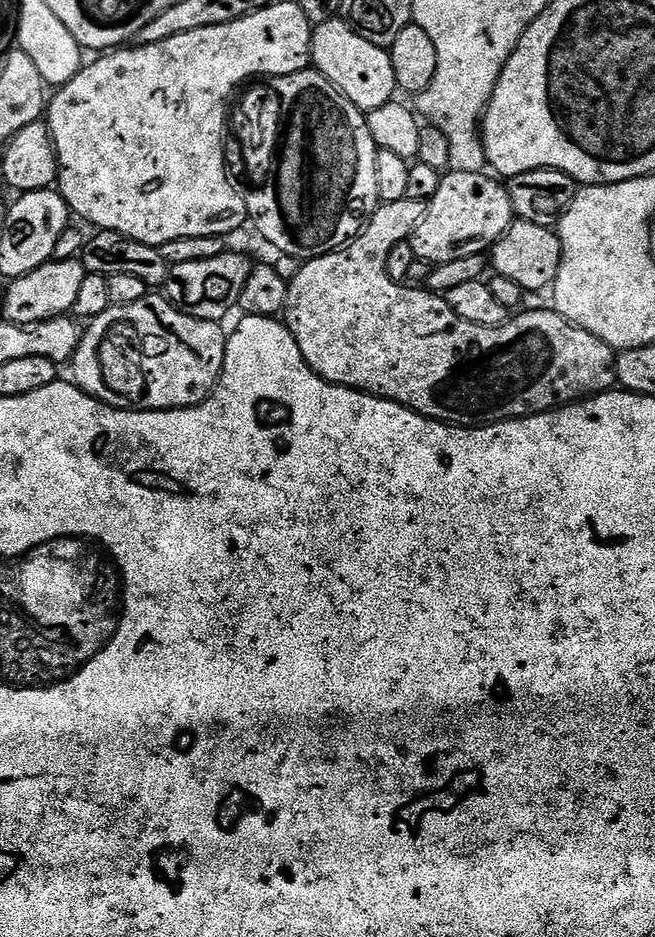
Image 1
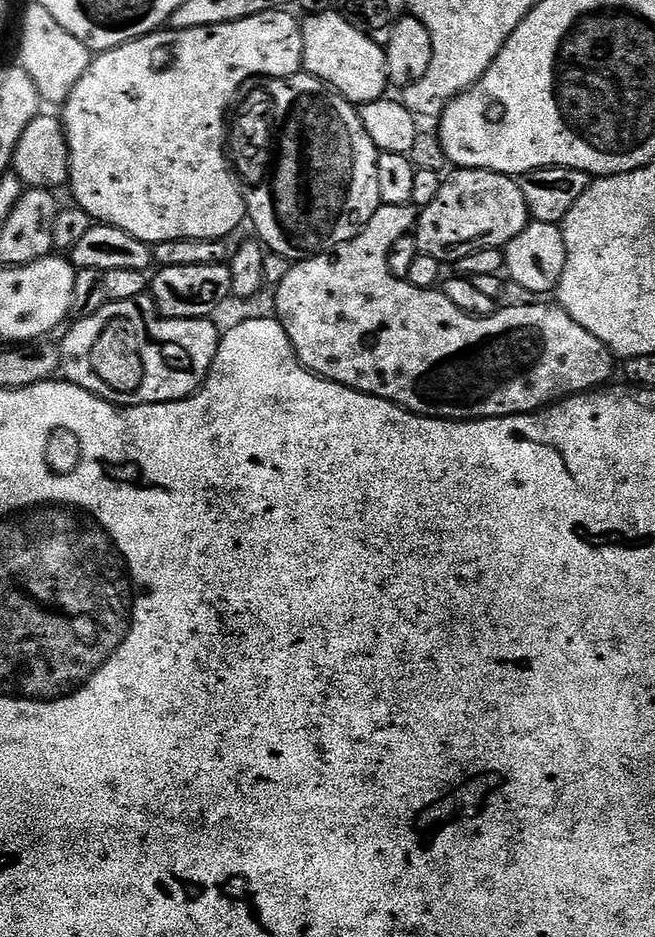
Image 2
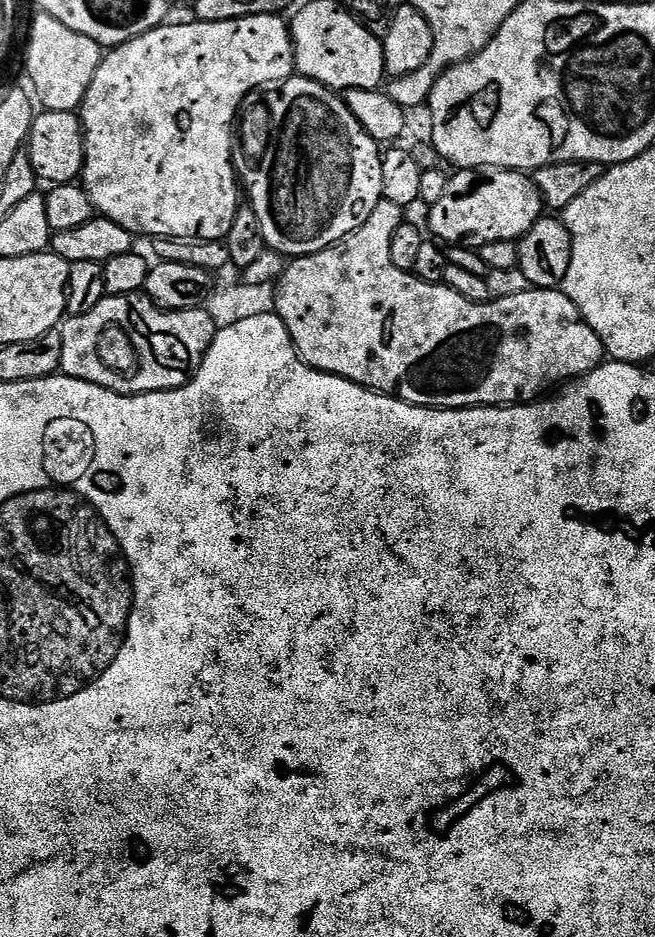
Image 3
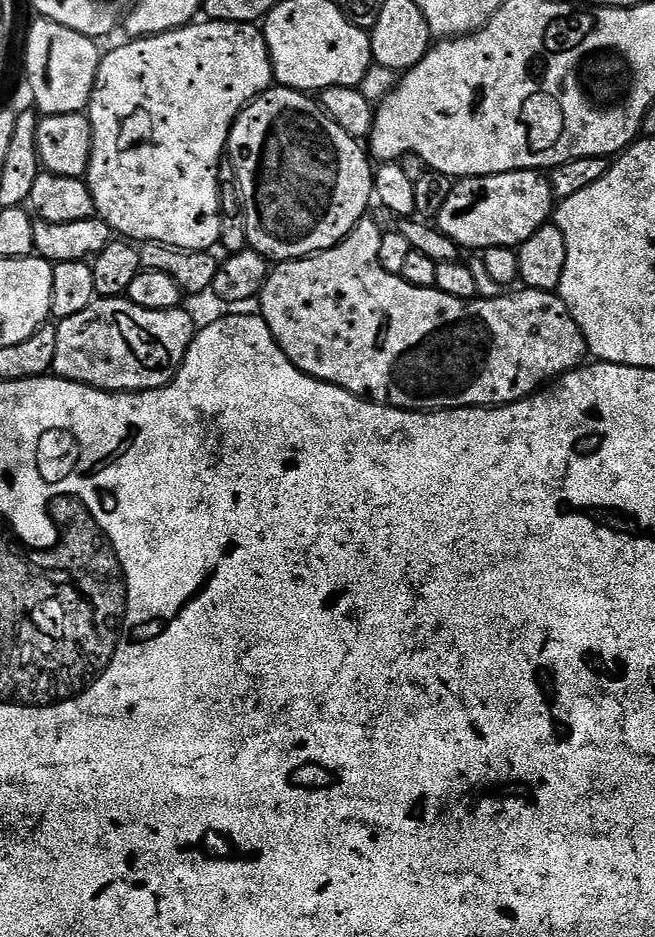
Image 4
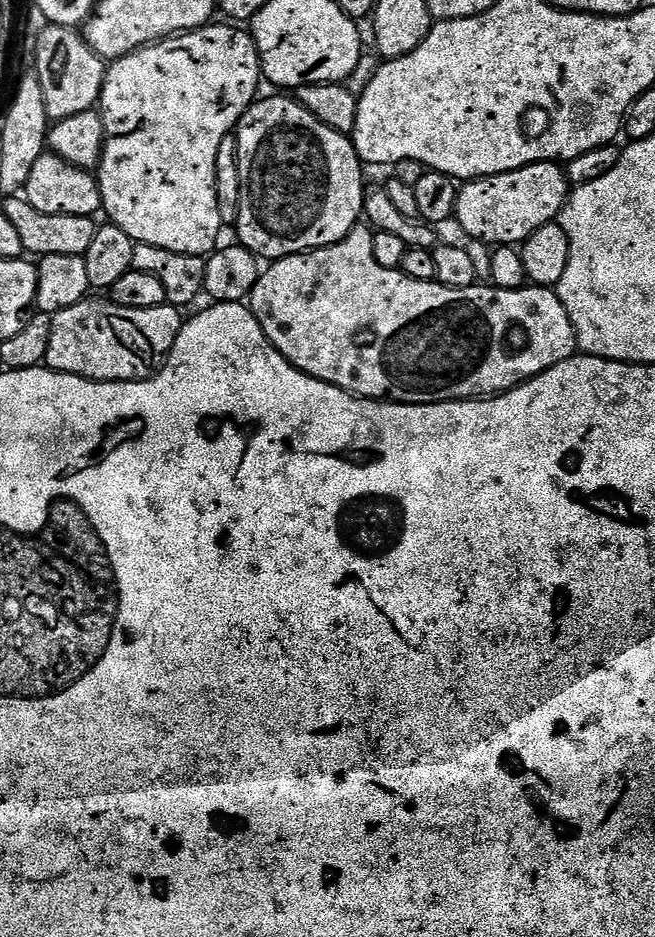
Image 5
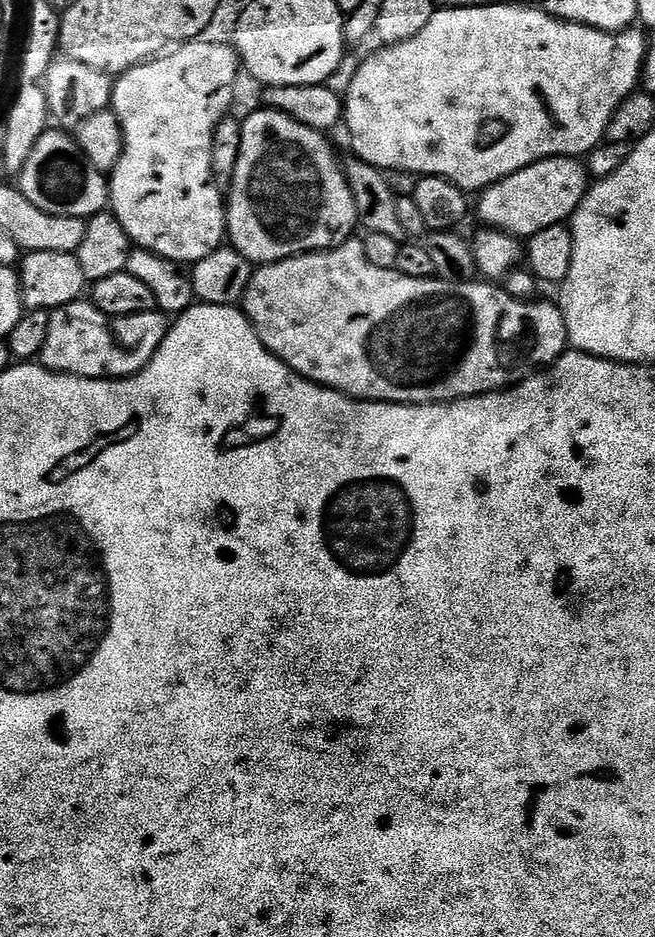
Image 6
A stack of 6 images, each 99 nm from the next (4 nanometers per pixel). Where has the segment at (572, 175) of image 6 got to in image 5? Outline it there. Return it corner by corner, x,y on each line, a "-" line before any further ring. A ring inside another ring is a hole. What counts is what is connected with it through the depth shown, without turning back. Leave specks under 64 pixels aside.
559,163
531,164
513,172
467,181
456,193
454,220
472,240
491,246
520,246
534,230
559,217
569,195
568,174

